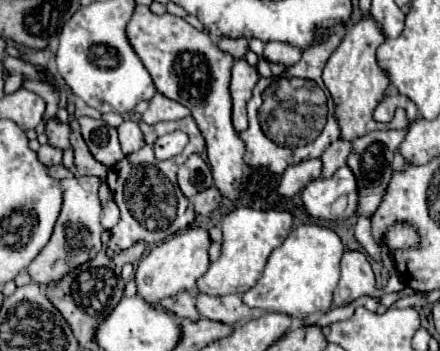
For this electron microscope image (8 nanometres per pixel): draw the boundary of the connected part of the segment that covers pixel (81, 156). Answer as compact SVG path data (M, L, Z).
M72 132L70 134L70 144L74 148L76 176L96 176L96 178L100 178L100 182L104 182L108 168L90 154L90 150L88 150L86 142L82 140L80 132Z

